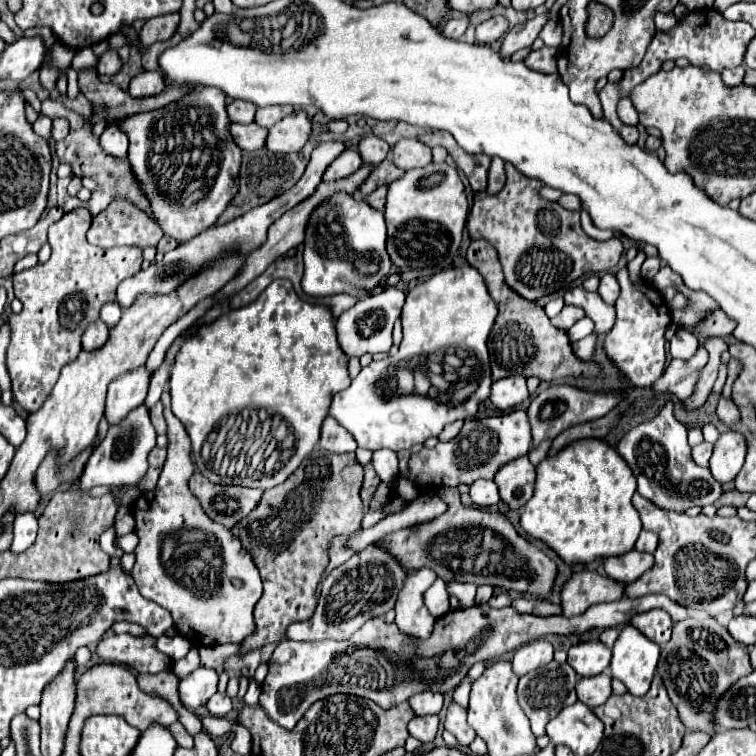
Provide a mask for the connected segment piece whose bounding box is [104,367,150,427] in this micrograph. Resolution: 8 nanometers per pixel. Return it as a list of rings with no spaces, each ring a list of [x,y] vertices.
[[[144,367],[130,371],[116,379],[114,385],[108,387],[108,399],[106,399],[106,411],[104,417],[108,425],[120,425],[126,415],[140,407],[144,403],[146,391],[150,383],[150,373],[146,373]]]

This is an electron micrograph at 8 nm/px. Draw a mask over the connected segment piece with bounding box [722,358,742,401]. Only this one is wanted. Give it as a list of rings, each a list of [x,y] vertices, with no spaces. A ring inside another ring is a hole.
[[[731,358],[728,364],[728,375],[724,385],[724,391],[722,391],[722,397],[724,397],[724,399],[732,401],[732,385],[741,370],[742,366],[740,365],[739,361]]]

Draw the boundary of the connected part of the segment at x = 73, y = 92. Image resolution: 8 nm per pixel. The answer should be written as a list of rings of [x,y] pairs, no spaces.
[[[70,66],[66,73],[67,77],[67,96],[74,100],[80,93],[78,86],[78,73]]]

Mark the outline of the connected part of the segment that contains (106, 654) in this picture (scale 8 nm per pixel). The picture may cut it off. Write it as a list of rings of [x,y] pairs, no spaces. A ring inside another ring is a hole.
[[[108,635],[96,645],[96,655],[104,661],[126,665],[136,673],[160,673],[170,669],[170,659],[156,649],[156,637],[152,635]]]

